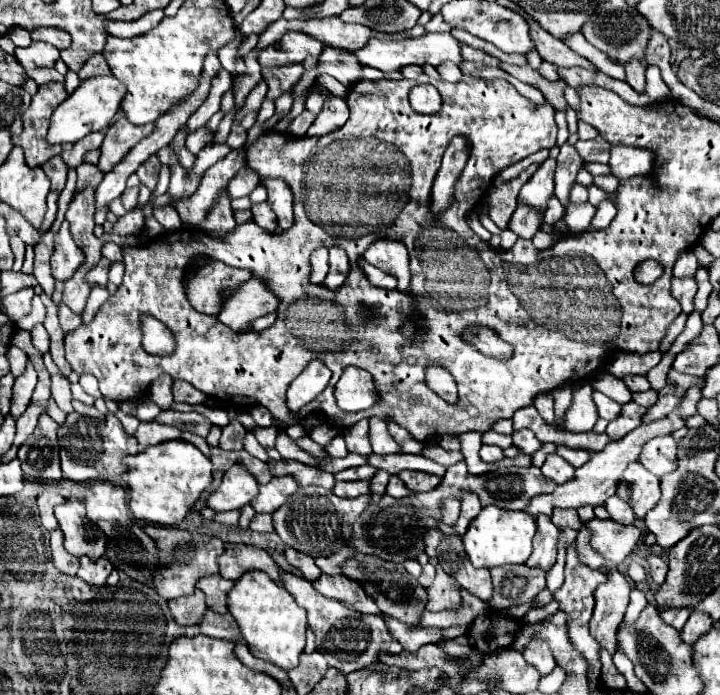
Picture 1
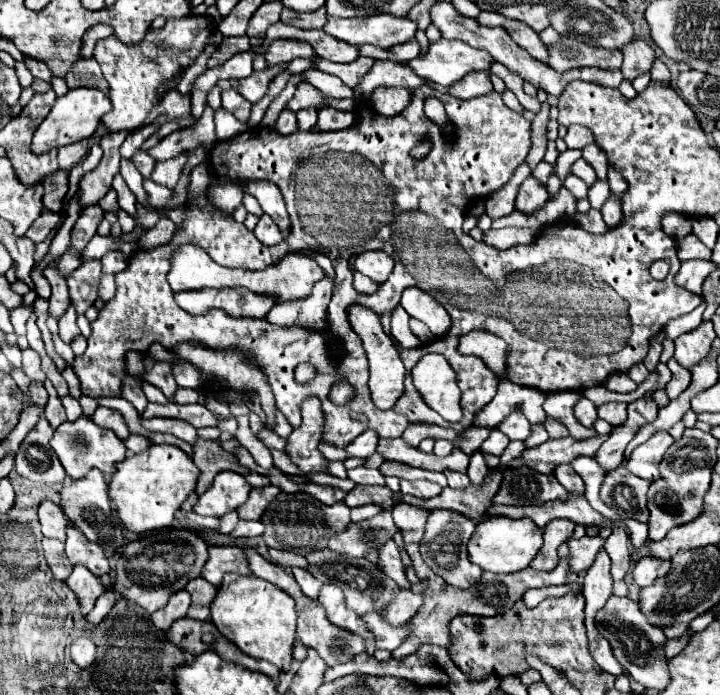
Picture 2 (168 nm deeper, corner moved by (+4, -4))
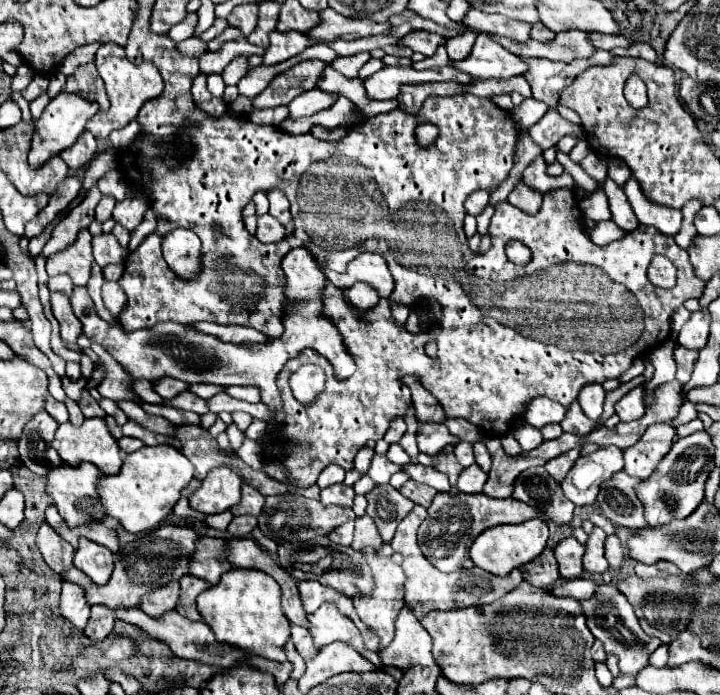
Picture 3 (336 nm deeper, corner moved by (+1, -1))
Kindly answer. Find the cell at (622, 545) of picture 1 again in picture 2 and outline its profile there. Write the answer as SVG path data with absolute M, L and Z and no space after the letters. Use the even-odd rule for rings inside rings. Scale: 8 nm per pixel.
M584 536L580 540L572 538L568 540L568 560L570 560L570 572L584 572L590 568L590 564L596 558L596 552L604 546L604 540L600 536L590 538Z

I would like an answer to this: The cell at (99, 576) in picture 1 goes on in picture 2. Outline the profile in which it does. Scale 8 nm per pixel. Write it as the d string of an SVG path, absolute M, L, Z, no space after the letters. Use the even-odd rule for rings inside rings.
M74 566L74 570L72 570L72 574L68 576L66 584L68 584L70 590L76 594L82 616L86 616L86 614L94 608L98 596L106 592L106 590L104 590L106 584L102 582L102 578L94 576L94 574L92 574L90 570L86 570L84 566Z

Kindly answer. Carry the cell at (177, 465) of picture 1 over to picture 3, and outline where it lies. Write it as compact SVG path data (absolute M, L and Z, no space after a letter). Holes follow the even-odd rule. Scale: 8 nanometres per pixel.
M145 445L125 457L117 475L101 477L97 491L107 515L115 517L129 533L153 531L173 511L175 503L181 499L181 491L191 483L193 471L193 463L179 449L171 445Z

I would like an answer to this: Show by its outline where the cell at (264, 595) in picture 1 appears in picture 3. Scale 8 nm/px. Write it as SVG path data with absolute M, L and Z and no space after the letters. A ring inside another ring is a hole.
M237 567L227 571L217 585L209 587L205 593L201 593L197 597L197 609L203 617L203 621L213 629L217 641L235 645L235 647L245 649L253 655L267 657L267 659L273 659L273 661L287 661L283 645L291 637L291 621L285 617L283 607L281 607L281 587L267 573L251 571L251 569L237 569Z

